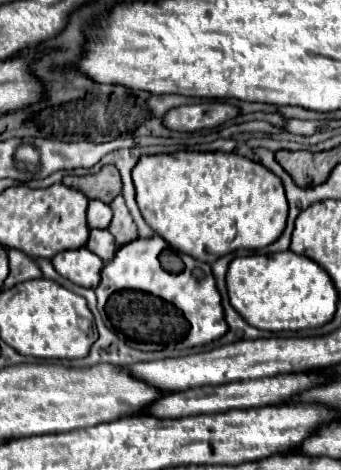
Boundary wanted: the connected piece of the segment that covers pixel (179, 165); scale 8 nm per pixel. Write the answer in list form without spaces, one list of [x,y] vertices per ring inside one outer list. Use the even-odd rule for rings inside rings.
[[[179,151],[142,156],[132,180],[138,208],[150,228],[168,244],[208,264],[238,248],[268,246],[286,226],[288,202],[282,180],[240,154]]]

